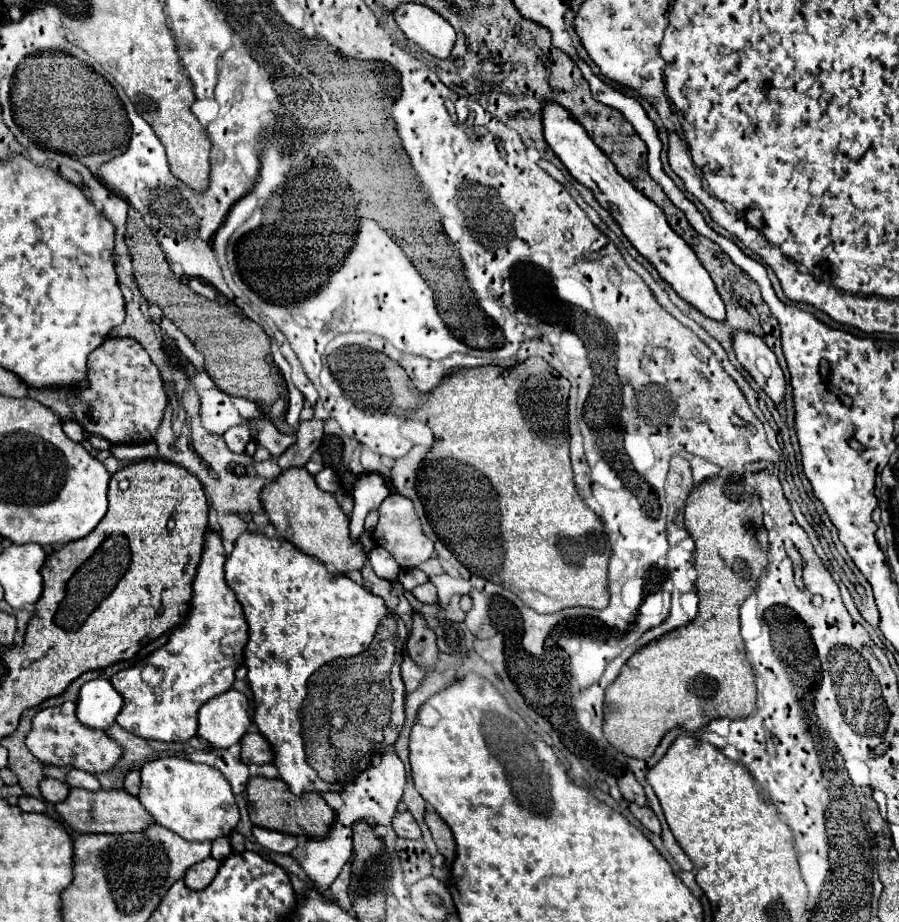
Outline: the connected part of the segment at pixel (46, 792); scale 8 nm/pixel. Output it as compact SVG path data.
M45 778L39 788L41 788L43 798L47 802L51 802L51 804L63 802L67 798L67 794L69 794L69 786L65 782L61 782L61 780L55 780L55 778Z

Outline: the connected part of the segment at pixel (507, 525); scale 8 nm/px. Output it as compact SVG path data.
M345 346L329 354L327 360L347 398L377 398L377 408L419 420L433 430L435 444L425 464L419 468L417 494L433 532L467 570L493 584L501 584L517 594L523 604L541 614L551 614L569 606L605 608L609 604L607 560L611 556L611 546L607 544L599 516L587 508L577 494L569 462L569 432L565 428L569 396L567 378L543 358L533 356L509 368L455 368L435 390L423 394L411 386L405 370L385 354L359 346Z

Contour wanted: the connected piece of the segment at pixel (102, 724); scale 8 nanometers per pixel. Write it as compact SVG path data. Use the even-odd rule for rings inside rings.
M97 678L83 684L77 698L77 720L93 730L107 730L123 706L123 698L109 680Z

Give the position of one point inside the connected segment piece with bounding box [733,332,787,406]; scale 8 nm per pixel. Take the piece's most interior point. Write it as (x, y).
(754, 355)

